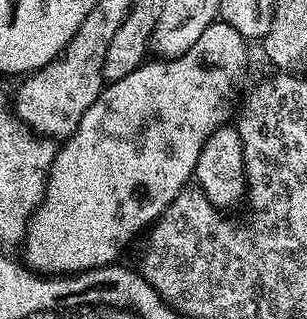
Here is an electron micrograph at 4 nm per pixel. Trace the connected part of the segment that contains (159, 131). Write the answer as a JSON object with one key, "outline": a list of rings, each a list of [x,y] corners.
{"outline":[[[217,22],[202,30],[202,38],[186,54],[149,59],[126,74],[126,78],[105,86],[90,110],[82,114],[74,134],[59,145],[42,202],[28,220],[22,241],[23,263],[45,277],[115,265],[124,244],[155,224],[176,195],[189,187],[204,140],[229,119],[236,75],[248,60],[248,47],[249,41],[234,26]]]}

